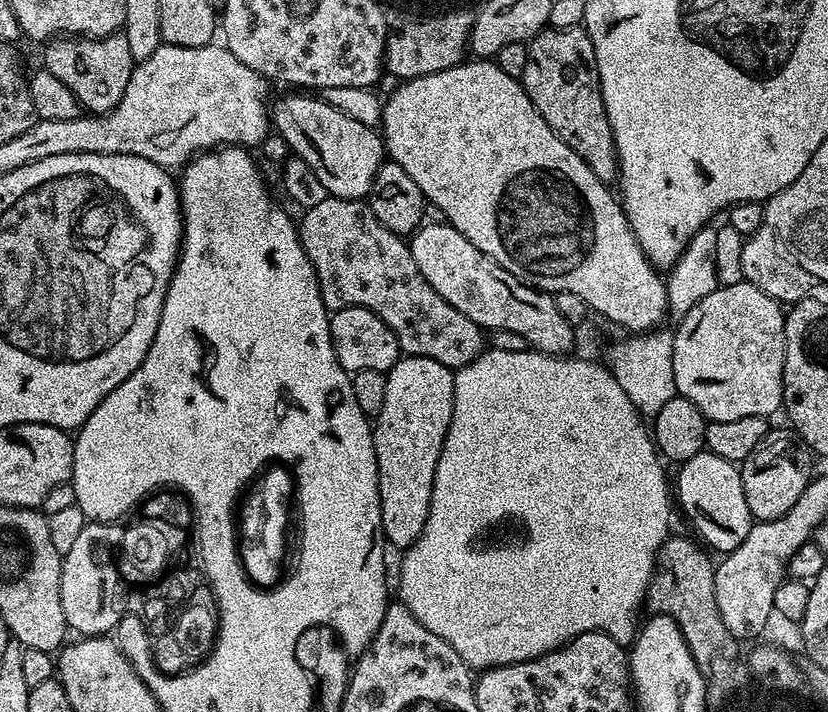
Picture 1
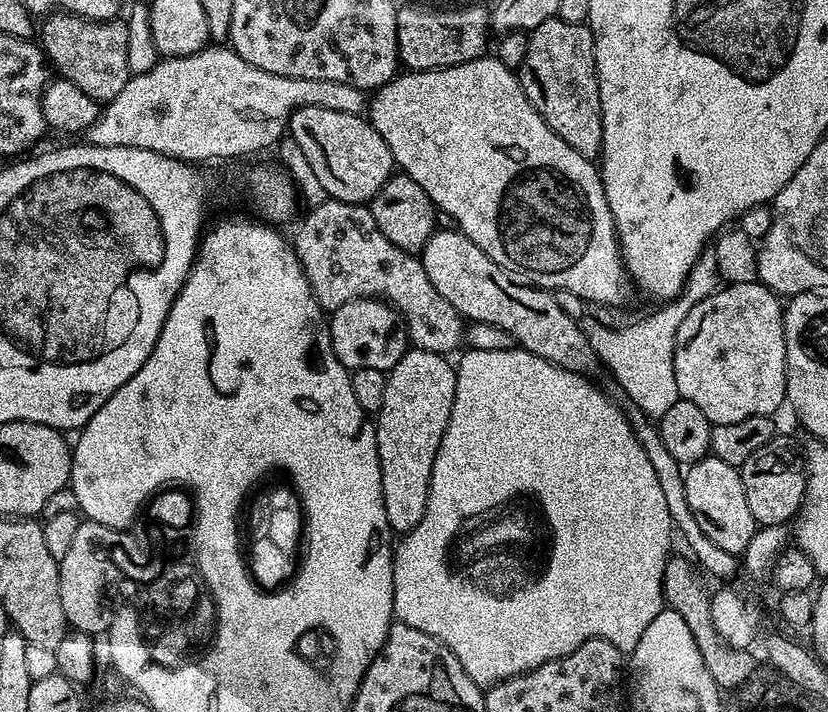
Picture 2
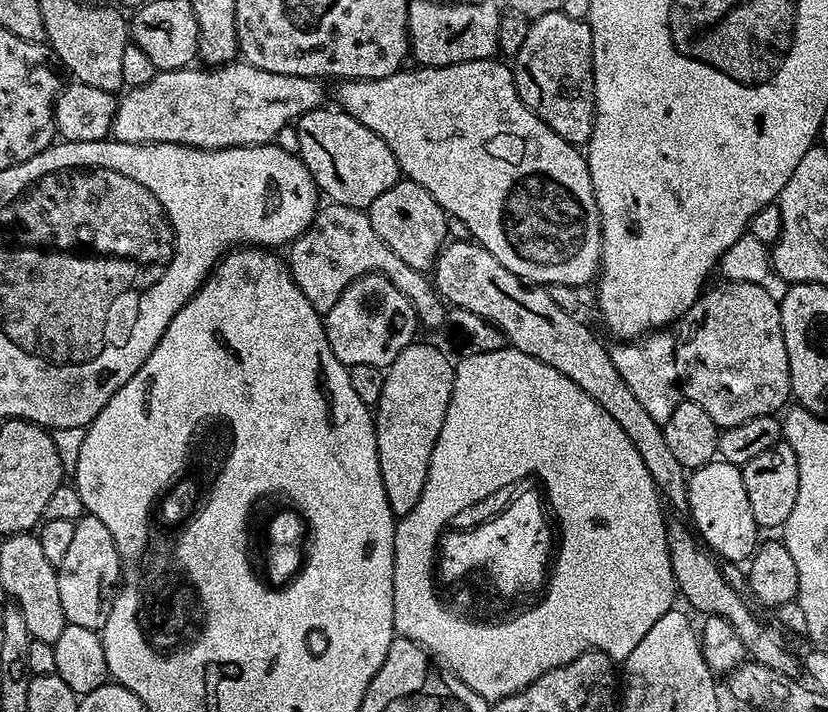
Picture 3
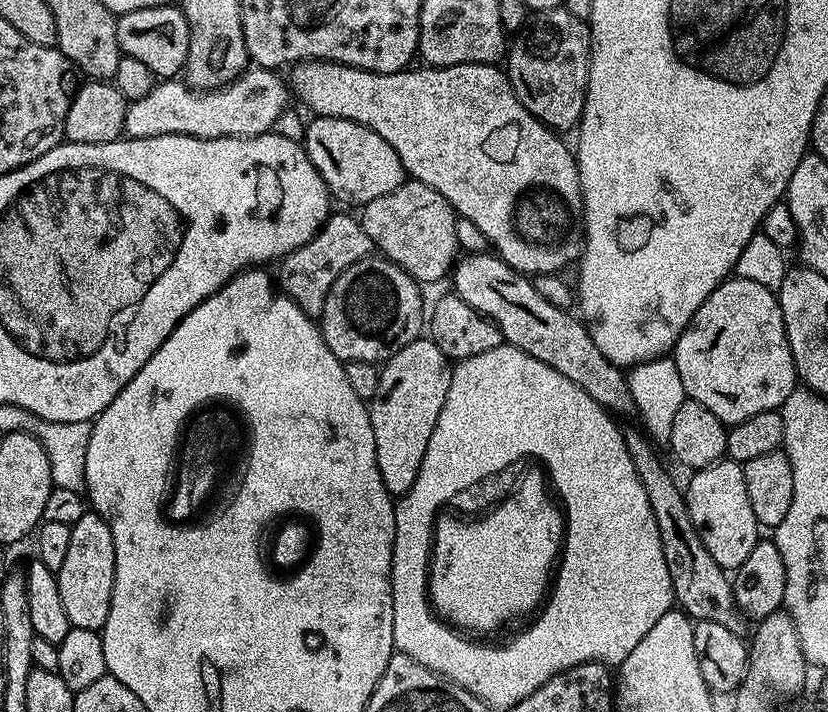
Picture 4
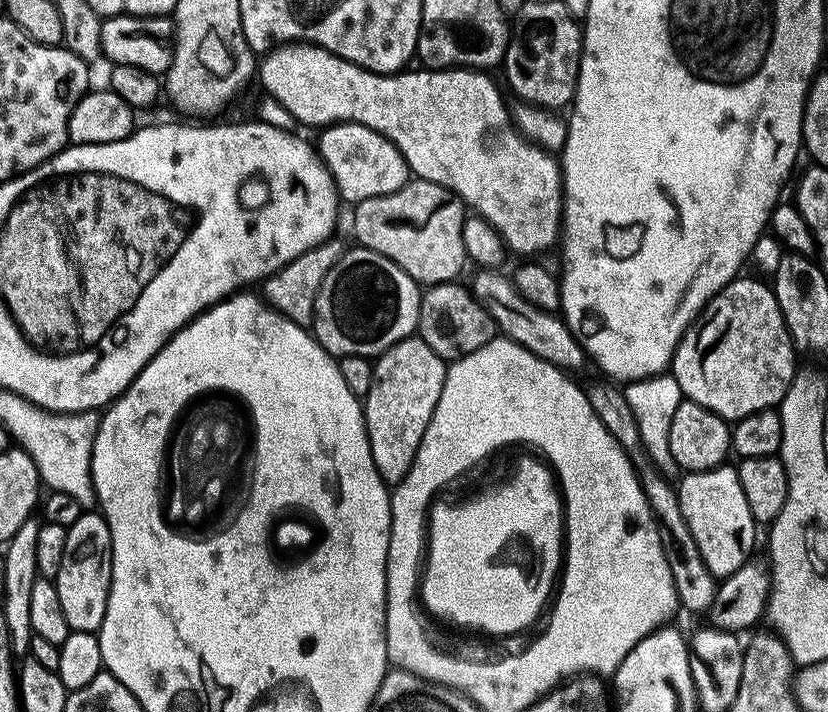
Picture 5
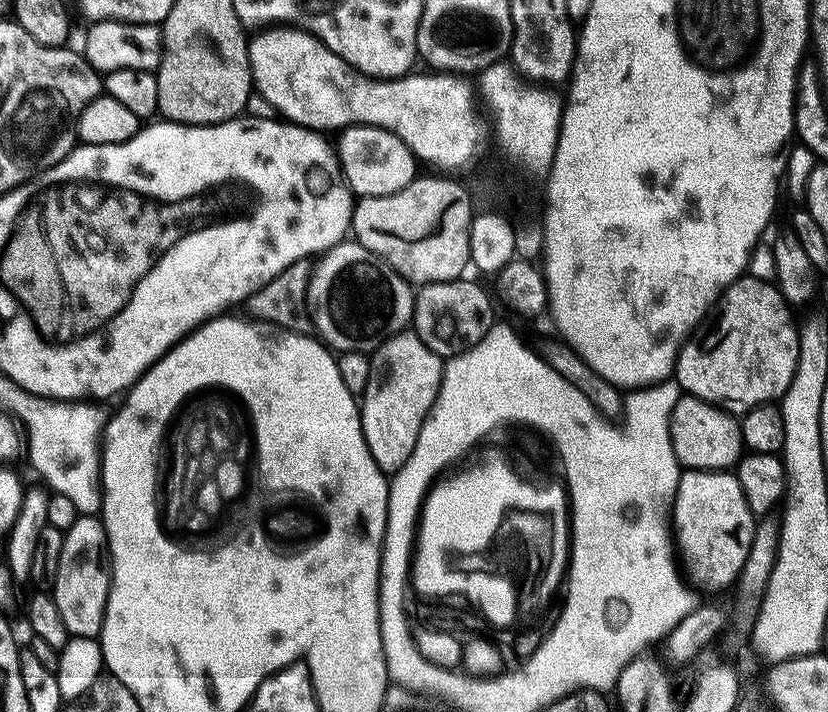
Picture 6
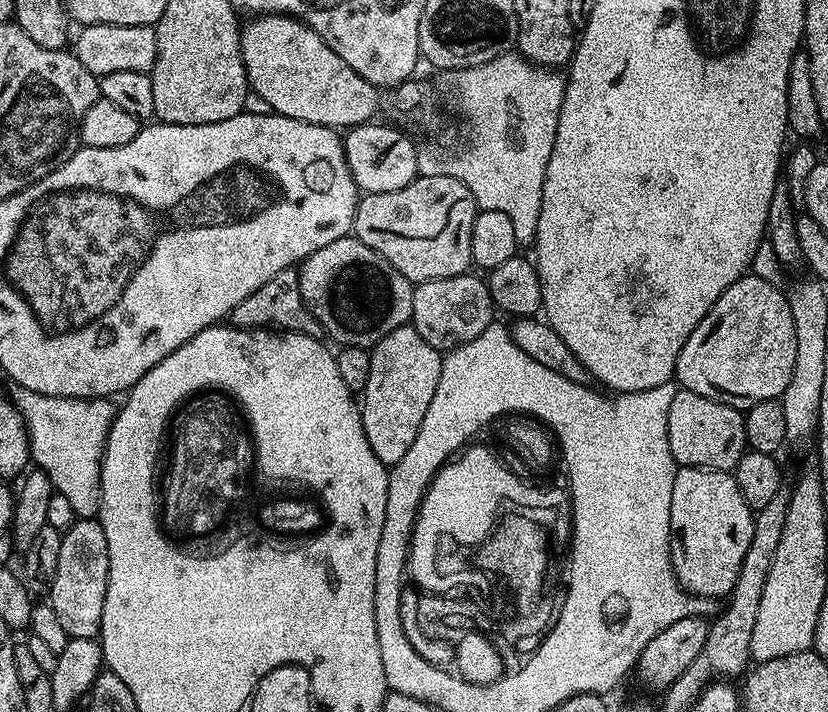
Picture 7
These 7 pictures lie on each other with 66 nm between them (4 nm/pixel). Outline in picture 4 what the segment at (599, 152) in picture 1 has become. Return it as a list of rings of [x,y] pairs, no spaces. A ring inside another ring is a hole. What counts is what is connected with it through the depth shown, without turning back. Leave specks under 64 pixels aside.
[[[567,7],[532,12],[520,31],[511,37],[506,52],[508,81],[520,99],[520,107],[553,130],[575,129],[586,102],[591,57],[589,25],[570,14]]]

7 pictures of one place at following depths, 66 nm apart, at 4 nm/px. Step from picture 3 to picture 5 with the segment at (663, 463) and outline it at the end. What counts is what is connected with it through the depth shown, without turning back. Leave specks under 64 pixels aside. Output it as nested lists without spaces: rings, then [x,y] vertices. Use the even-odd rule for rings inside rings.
[[[496,268],[477,271],[477,276],[470,283],[470,291],[480,305],[496,320],[497,329],[515,344],[521,344],[538,358],[550,362],[561,370],[580,368],[586,362],[583,345],[576,339],[575,333],[568,328],[559,315],[547,312],[532,304],[516,288],[511,275],[503,276]]]

